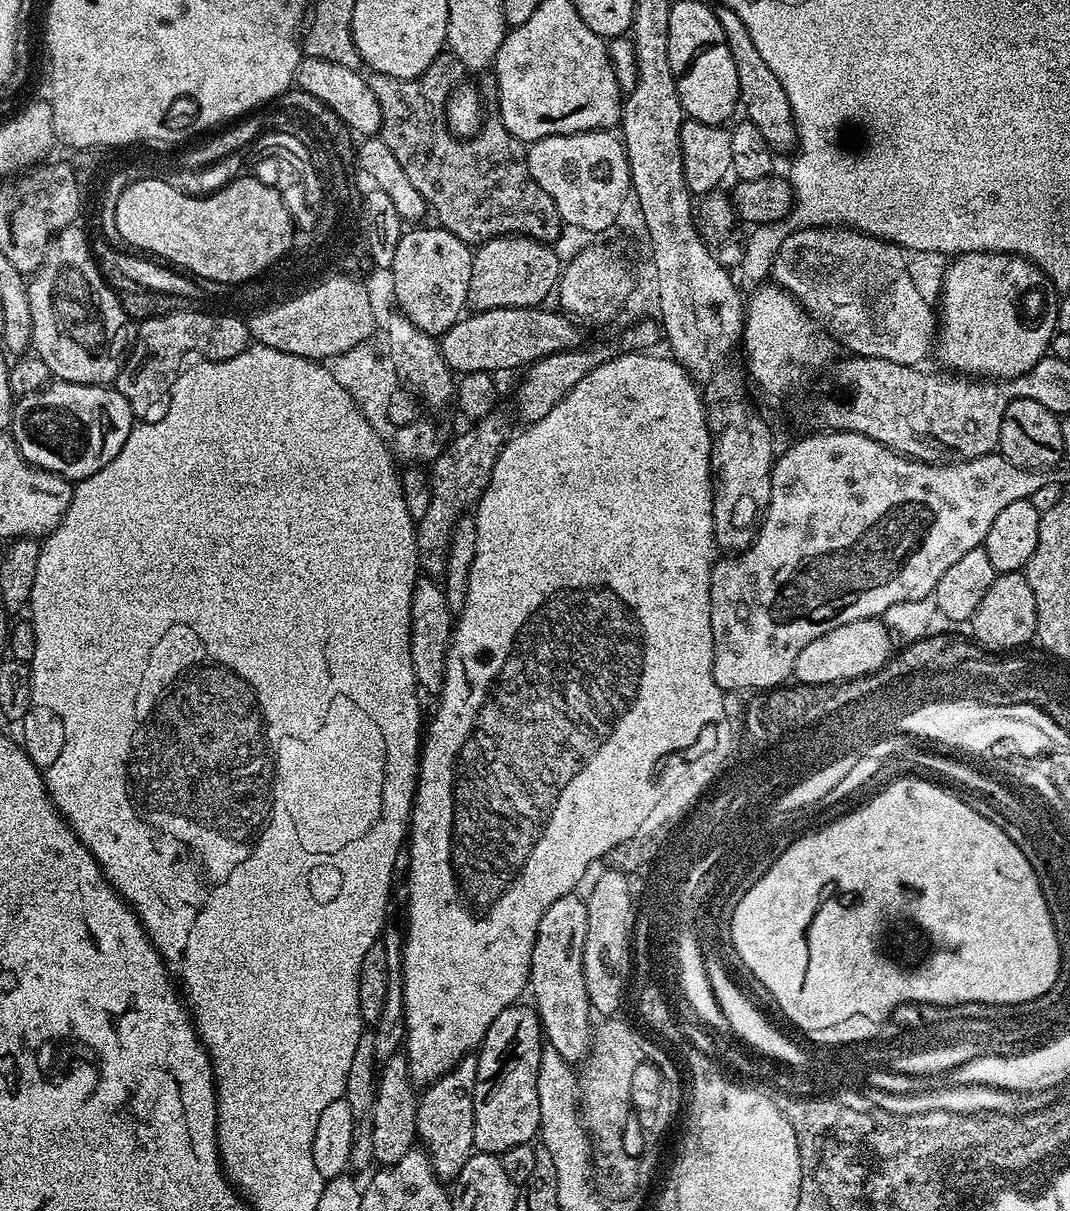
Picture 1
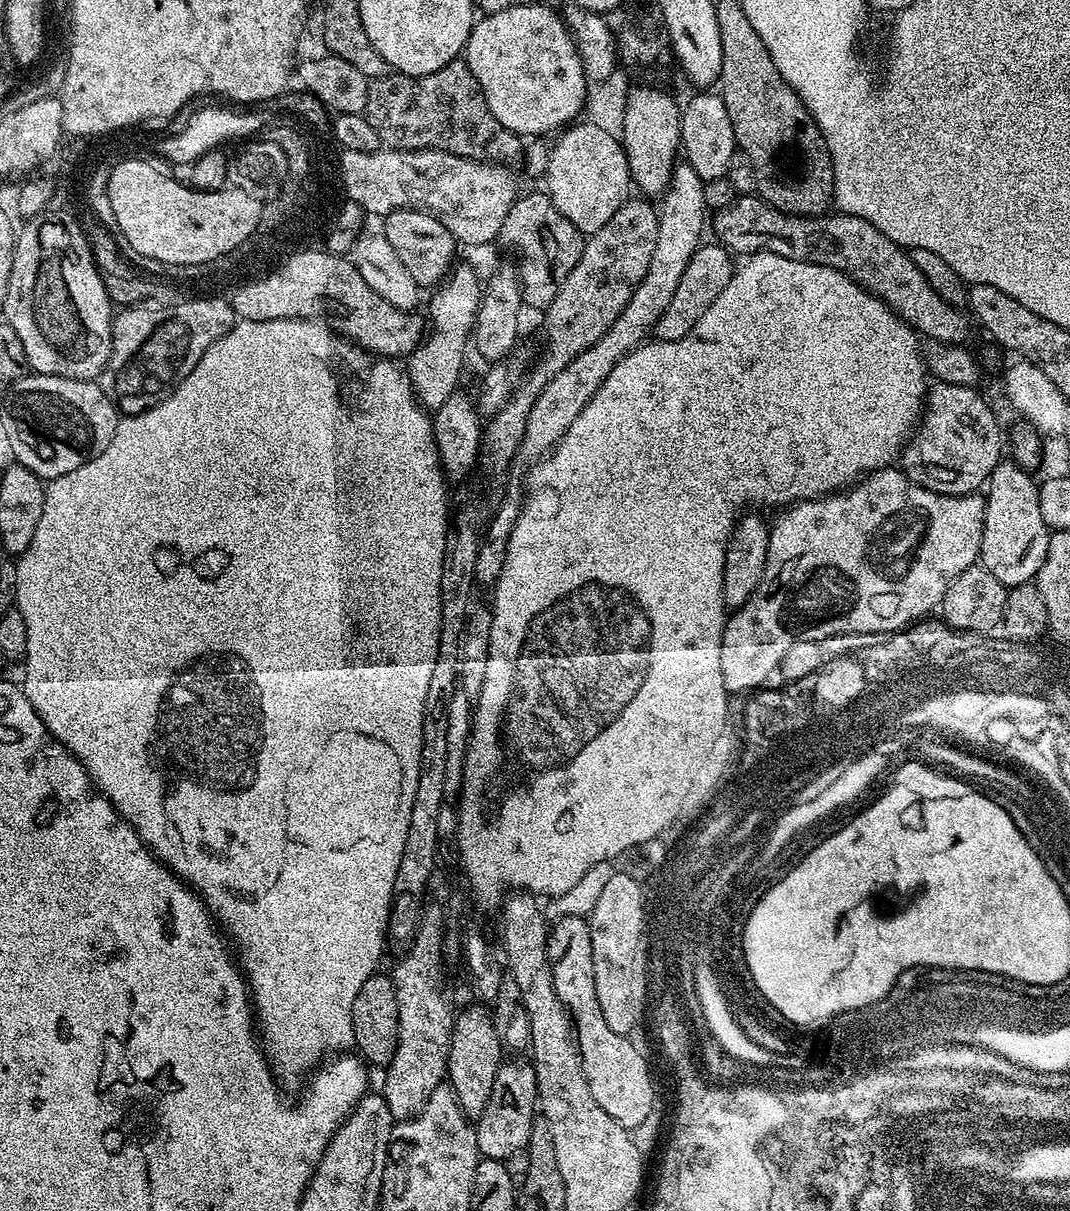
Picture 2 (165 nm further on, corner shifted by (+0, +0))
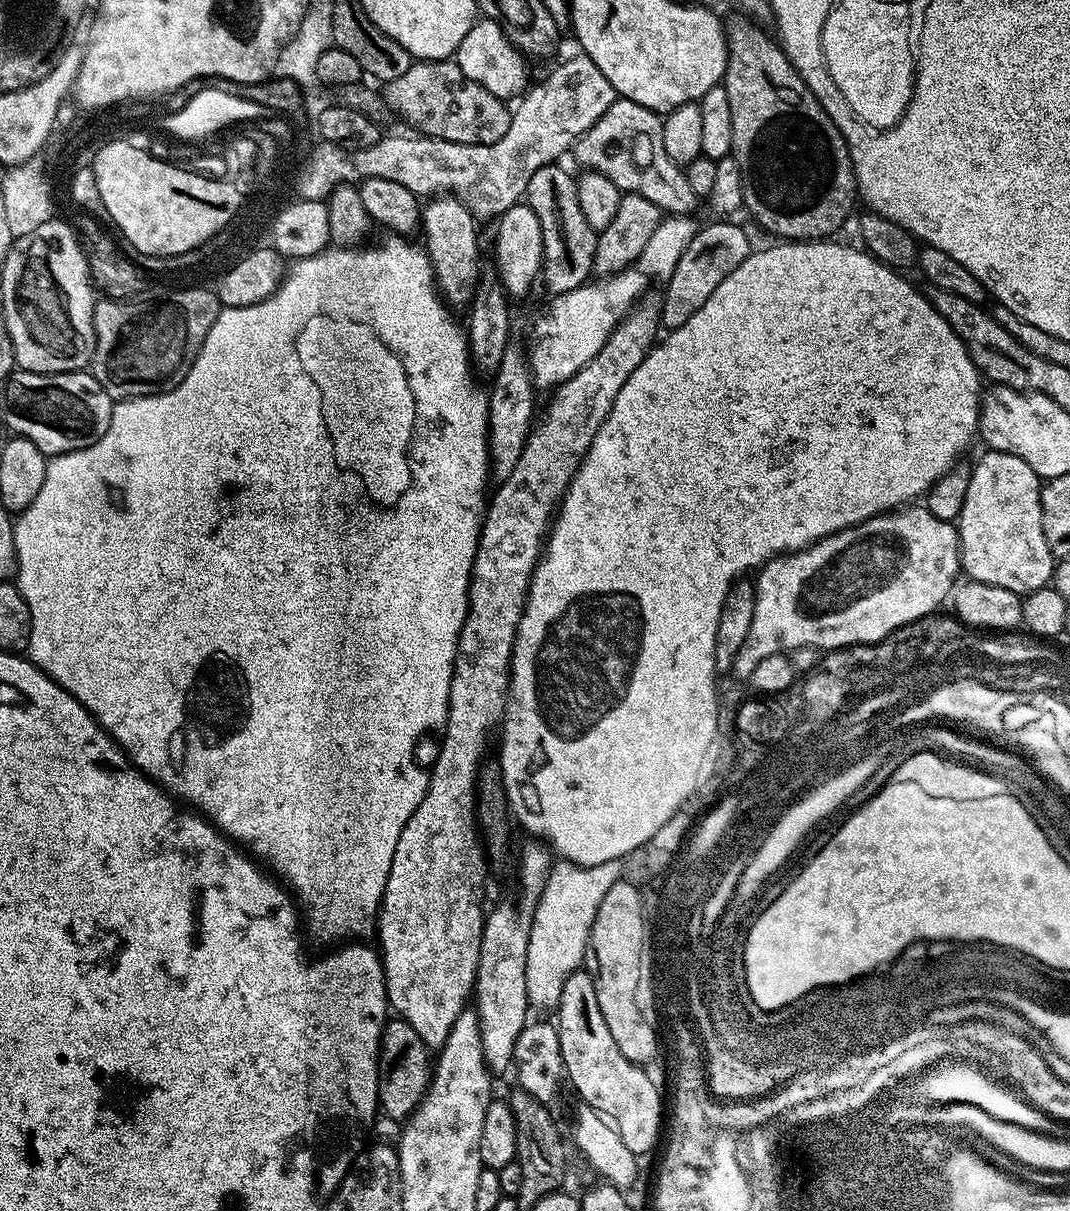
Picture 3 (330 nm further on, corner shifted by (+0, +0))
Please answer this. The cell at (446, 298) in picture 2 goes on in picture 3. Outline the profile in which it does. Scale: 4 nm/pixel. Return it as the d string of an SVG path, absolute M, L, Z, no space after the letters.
M437 194L422 208L422 232L428 260L432 264L432 275L436 277L437 289L449 305L467 305L476 293L482 275L480 248L476 242L477 217L460 200L451 194Z

